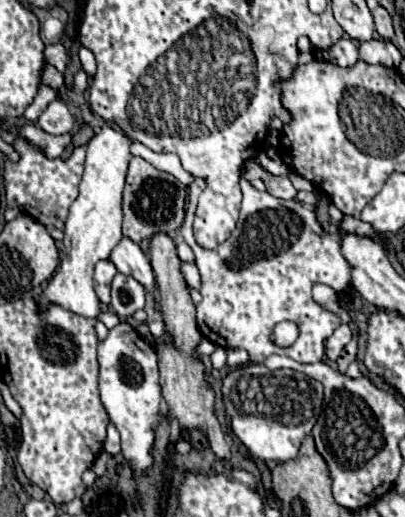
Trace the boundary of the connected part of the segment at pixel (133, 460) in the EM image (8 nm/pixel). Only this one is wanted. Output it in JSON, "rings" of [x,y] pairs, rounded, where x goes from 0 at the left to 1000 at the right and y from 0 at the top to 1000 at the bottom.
{"rings":[[[294,625],[269,640],[269,652],[244,663],[244,756],[249,776],[299,841],[299,880],[333,923],[343,923],[378,896],[373,861],[398,803],[398,745],[378,671],[343,652],[319,625]]]}

